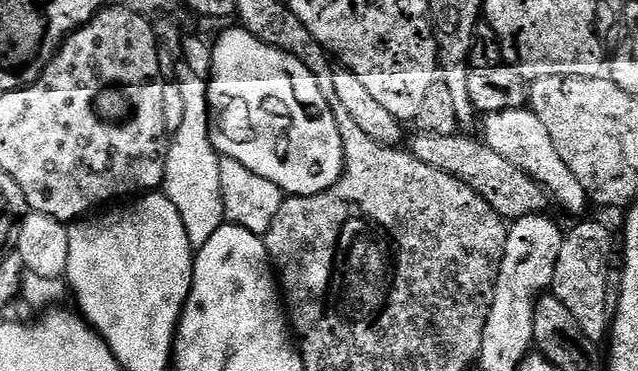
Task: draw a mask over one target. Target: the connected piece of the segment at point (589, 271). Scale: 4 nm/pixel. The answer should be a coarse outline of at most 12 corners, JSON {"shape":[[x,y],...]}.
{"shape":[[612,233],[564,234],[551,296],[594,342],[610,333]]}

